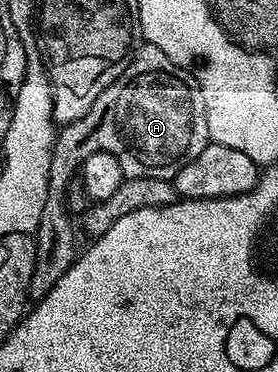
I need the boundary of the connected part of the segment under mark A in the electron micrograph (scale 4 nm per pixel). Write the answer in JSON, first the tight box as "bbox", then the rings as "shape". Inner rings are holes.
{"bbox":[30,42,212,302],"shape":[[[143,42],[136,47],[135,56],[125,66],[122,74],[111,83],[93,102],[93,106],[80,120],[72,124],[64,124],[58,129],[51,155],[51,169],[49,170],[49,186],[47,187],[47,201],[45,210],[41,210],[39,224],[35,227],[35,265],[31,279],[30,299],[37,302],[57,286],[61,274],[69,270],[75,262],[77,249],[75,249],[75,236],[71,233],[72,213],[67,206],[67,187],[80,175],[85,158],[89,154],[108,152],[121,162],[124,177],[159,178],[174,181],[175,175],[182,170],[207,144],[212,143],[209,134],[209,118],[205,114],[205,94],[197,82],[197,78],[177,66],[157,46]]]}

